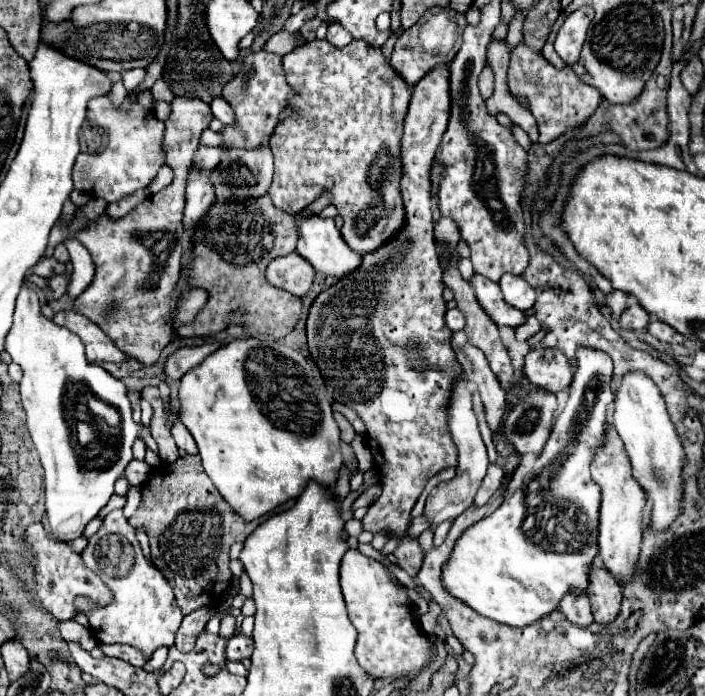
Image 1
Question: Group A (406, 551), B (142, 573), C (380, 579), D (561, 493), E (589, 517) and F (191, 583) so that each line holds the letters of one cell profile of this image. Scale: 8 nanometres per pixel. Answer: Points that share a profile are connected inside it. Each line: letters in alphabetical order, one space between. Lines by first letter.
A
B
C
D E
F

